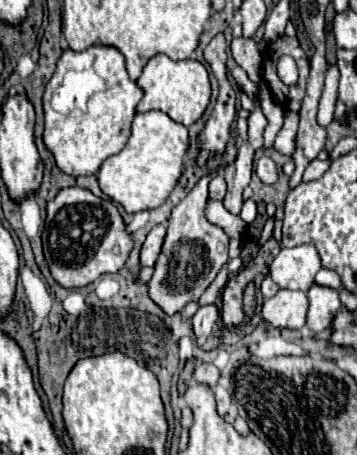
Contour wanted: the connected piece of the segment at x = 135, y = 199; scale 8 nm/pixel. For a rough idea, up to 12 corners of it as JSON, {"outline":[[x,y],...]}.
{"outline":[[138,113],[98,171],[130,215],[160,207],[182,173],[188,129]]}

